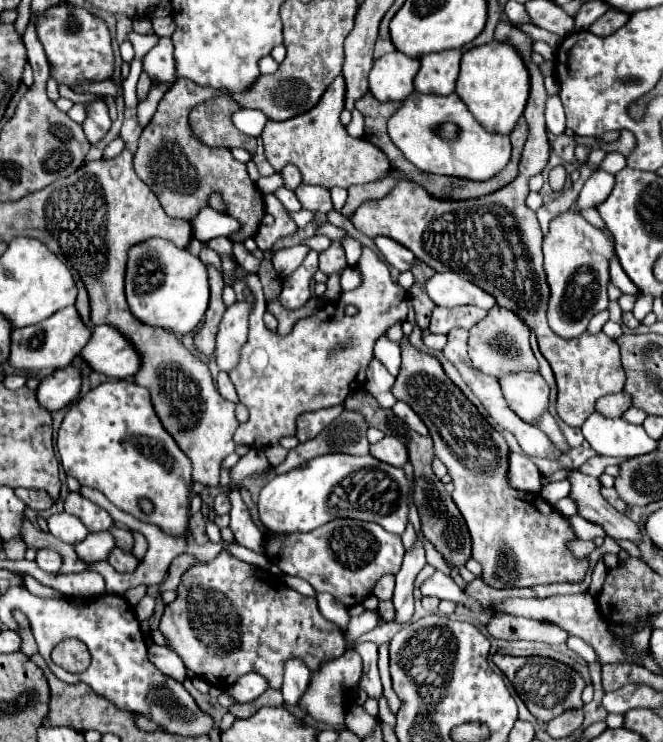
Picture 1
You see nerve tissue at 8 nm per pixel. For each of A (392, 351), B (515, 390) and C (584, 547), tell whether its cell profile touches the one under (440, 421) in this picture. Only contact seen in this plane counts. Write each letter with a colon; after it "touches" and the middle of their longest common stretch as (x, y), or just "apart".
A: touches (401, 359)
B: apart
C: touches (571, 552)

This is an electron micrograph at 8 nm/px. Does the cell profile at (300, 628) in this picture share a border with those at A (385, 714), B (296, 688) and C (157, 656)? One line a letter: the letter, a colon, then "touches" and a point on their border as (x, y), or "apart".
A: apart
B: touches (301, 663)
C: touches (178, 656)

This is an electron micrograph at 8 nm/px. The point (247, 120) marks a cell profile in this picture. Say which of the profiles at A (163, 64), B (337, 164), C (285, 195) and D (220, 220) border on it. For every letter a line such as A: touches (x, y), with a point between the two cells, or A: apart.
A: apart
B: touches (262, 129)
C: apart
D: apart

